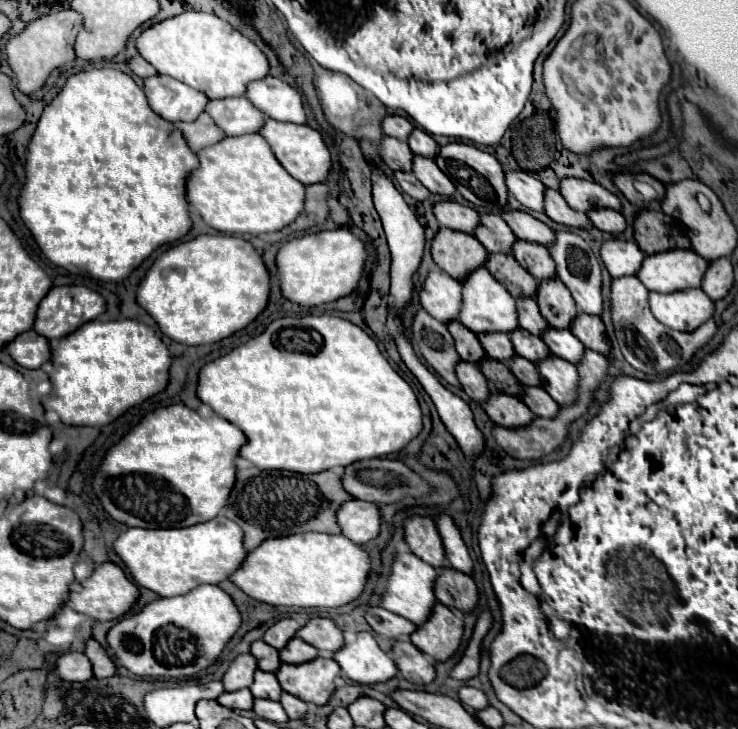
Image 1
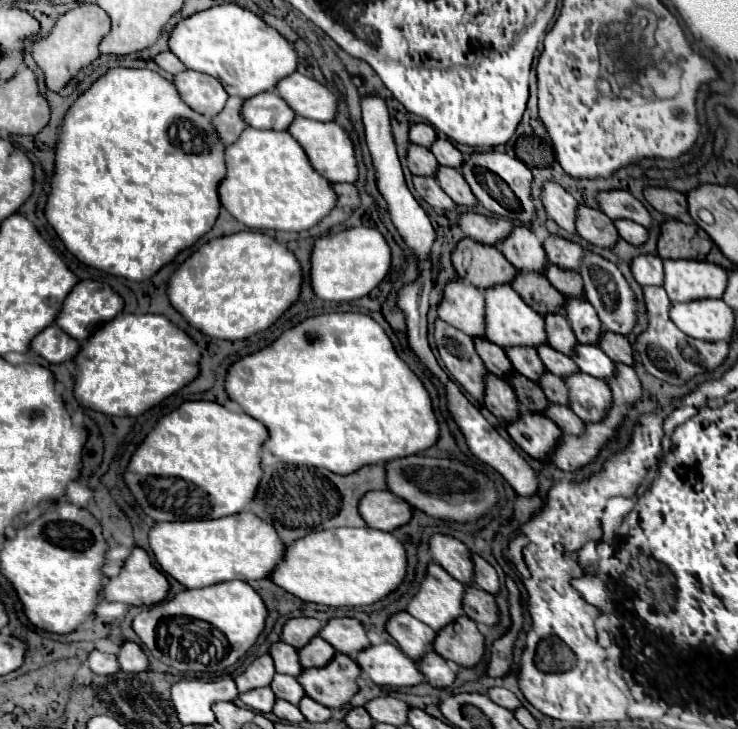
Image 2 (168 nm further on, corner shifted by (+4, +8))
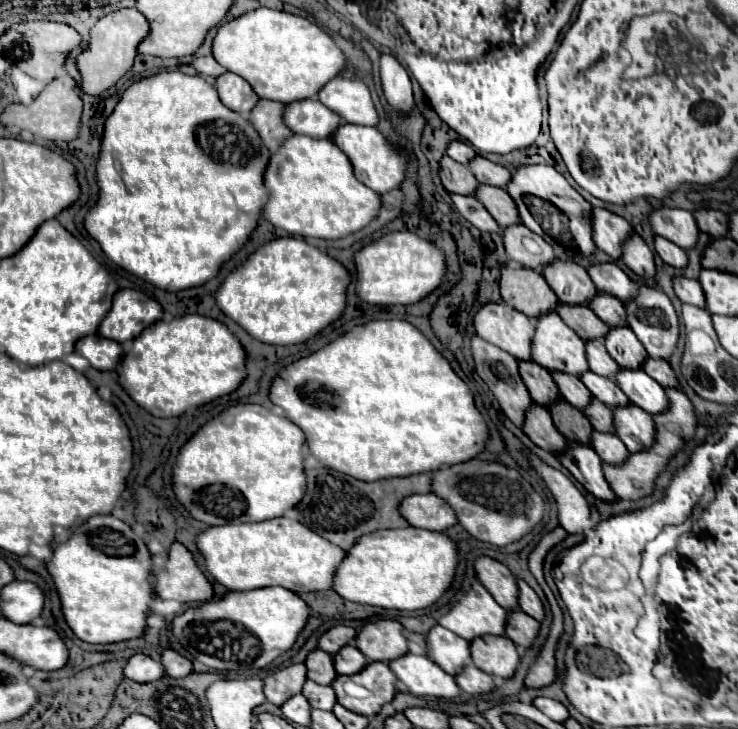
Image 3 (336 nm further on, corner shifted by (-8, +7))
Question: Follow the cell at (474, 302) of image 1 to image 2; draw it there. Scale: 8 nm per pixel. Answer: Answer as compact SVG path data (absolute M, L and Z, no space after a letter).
M500 285L498 289L486 291L486 339L504 349L522 345L536 349L540 345L548 345L544 317L528 307L512 287L500 289Z

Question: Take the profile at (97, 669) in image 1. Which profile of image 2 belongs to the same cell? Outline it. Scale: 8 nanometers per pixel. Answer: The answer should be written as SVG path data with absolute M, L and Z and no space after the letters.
M132 641L122 645L122 651L118 653L118 661L120 661L122 671L128 671L128 673L148 671L148 665L150 665L144 649L138 643L132 643Z

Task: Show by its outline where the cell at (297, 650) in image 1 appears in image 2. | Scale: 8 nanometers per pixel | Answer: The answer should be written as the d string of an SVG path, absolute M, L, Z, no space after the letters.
M314 637L306 649L300 649L300 663L310 669L310 667L324 667L328 665L336 655L336 649L324 641L322 637Z

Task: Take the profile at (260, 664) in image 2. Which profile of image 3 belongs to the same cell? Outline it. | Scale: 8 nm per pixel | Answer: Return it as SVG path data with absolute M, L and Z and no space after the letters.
M290 664L264 678L264 696L268 702L280 706L290 696L300 694L304 680L306 680L306 666Z

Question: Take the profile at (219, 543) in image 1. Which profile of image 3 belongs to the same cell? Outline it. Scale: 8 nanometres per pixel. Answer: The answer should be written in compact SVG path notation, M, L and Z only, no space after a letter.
M272 518L234 526L212 526L194 540L202 554L204 572L228 590L254 590L264 586L282 586L292 592L328 590L332 570L344 558L344 550L302 526L298 520Z

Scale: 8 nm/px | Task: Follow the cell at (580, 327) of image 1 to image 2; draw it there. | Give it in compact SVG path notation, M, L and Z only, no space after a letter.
M606 331L600 339L600 349L616 363L624 363L624 365L630 365L630 367L634 367L634 363L636 363L632 345L628 343L626 337L622 337L618 333Z

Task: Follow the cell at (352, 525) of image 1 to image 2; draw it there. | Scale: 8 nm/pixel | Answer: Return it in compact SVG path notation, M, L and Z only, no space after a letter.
M390 491L366 493L360 501L360 515L370 527L394 531L412 519L412 505Z

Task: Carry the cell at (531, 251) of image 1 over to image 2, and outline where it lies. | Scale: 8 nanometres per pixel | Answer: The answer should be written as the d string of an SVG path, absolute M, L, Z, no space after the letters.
M548 265L546 277L562 295L584 297L584 283L578 273L570 273L566 269L556 269L556 265Z

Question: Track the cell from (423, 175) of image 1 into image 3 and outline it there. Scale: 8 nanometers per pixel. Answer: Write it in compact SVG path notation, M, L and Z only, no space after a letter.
M480 184L480 190L476 190L474 198L486 206L486 210L492 214L492 218L500 226L510 226L510 224L520 222L516 206L504 188Z

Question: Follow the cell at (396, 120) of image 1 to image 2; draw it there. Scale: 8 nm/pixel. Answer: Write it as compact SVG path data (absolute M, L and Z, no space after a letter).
M418 123L418 125L412 125L412 127L410 127L410 141L416 143L416 145L430 147L436 139L438 139L438 135L436 135L436 131L434 131L430 125Z

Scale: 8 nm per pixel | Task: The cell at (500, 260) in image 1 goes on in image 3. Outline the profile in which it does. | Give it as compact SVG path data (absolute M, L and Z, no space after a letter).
M562 304L560 310L554 310L582 340L590 338L602 338L608 332L608 324L600 322L596 314L588 306L572 306L572 304Z

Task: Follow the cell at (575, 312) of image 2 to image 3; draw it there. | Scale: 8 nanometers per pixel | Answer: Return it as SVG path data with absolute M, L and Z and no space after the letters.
M610 326L608 334L604 336L604 344L606 344L608 354L620 366L640 368L640 364L648 356L644 346L634 336L634 332L630 328L626 328L626 326Z

